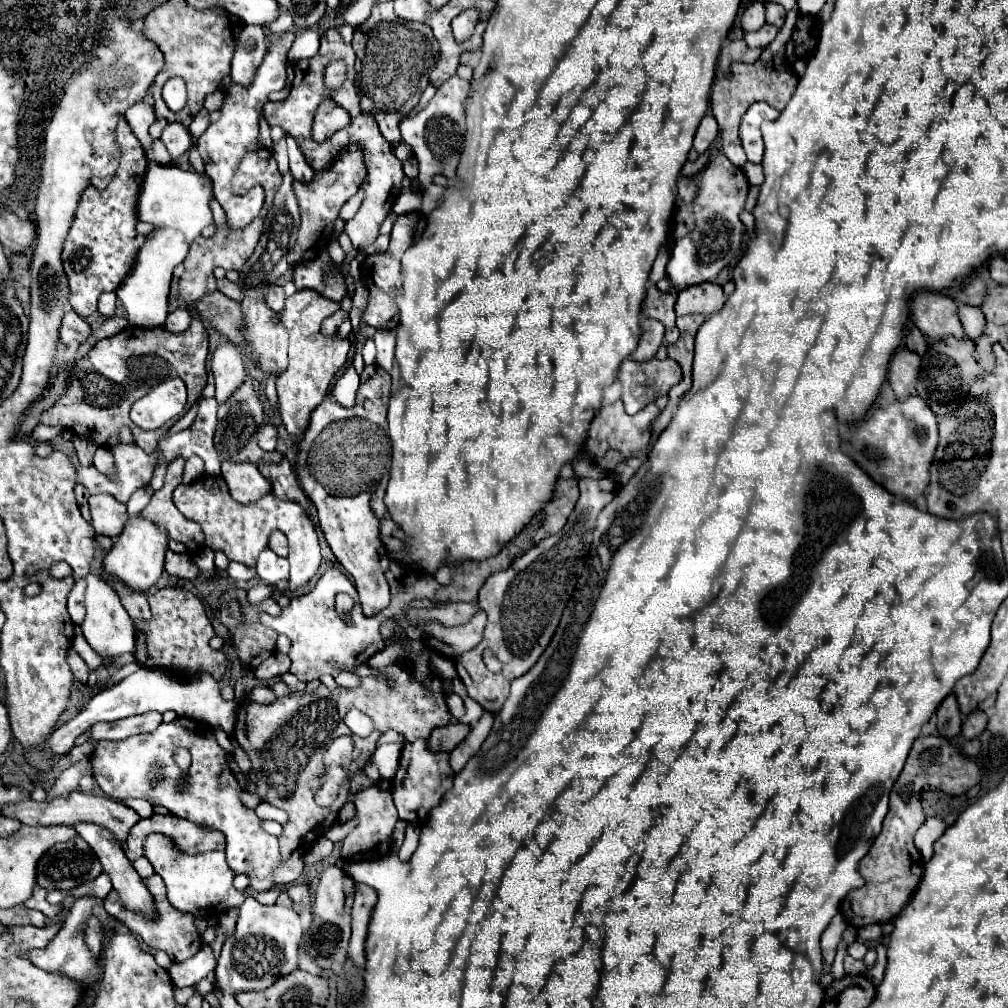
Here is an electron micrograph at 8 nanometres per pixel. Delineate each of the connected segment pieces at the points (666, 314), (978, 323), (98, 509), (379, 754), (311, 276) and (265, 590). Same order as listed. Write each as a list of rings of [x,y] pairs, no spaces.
[[[650,287],[648,295],[644,299],[644,307],[642,307],[642,313],[646,317],[664,323],[664,327],[666,327],[664,341],[668,345],[676,343],[680,337],[680,333],[676,329],[676,313],[674,313],[676,297],[678,297],[678,293],[660,293],[656,287]]]
[[[960,303],[958,305],[958,315],[960,315],[962,327],[966,331],[966,337],[976,341],[982,335],[984,325],[986,325],[986,319],[984,319],[984,313],[980,311],[980,307],[972,307],[972,305]]]
[[[94,495],[88,499],[90,503],[90,515],[92,515],[92,527],[100,535],[118,537],[122,533],[122,527],[128,519],[126,505],[116,501],[112,495]]]
[[[388,743],[388,745],[380,745],[372,757],[372,761],[376,763],[380,777],[382,779],[392,779],[396,775],[398,769],[398,757],[400,757],[402,745],[400,743]]]
[[[318,259],[306,261],[294,267],[294,283],[298,289],[322,291],[324,287],[324,267]]]
[[[258,581],[256,585],[252,585],[252,587],[248,589],[248,599],[250,599],[250,603],[260,603],[262,599],[270,597],[272,593],[274,593],[274,587],[270,587],[270,585]]]

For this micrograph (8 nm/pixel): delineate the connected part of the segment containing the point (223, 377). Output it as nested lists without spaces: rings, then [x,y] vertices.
[[[222,343],[212,355],[212,373],[216,379],[216,401],[224,403],[246,379],[246,365],[234,343]]]

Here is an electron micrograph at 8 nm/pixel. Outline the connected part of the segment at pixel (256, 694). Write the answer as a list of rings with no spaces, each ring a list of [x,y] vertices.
[[[254,687],[250,691],[246,691],[246,697],[258,703],[272,703],[276,699],[276,695],[272,693],[270,687]]]

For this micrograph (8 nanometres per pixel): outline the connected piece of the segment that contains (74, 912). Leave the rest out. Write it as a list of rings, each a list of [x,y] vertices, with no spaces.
[[[80,897],[80,899],[76,899],[76,903],[72,905],[72,909],[68,911],[68,915],[64,919],[64,925],[62,925],[60,933],[48,943],[46,949],[32,949],[32,951],[28,951],[28,959],[32,963],[36,963],[40,969],[64,973],[70,979],[80,981],[84,987],[92,987],[98,981],[100,973],[102,973],[98,961],[90,955],[88,947],[84,943],[84,927],[86,927],[86,919],[92,915],[92,905],[94,905],[94,897]]]

